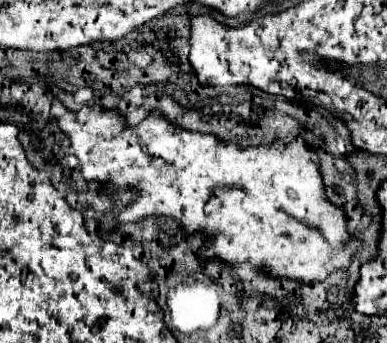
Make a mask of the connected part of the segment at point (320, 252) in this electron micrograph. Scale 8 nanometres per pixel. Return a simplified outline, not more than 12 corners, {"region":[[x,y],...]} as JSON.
{"region":[[160,112],[52,118],[118,222],[312,282],[360,246],[302,138],[240,150]]}

